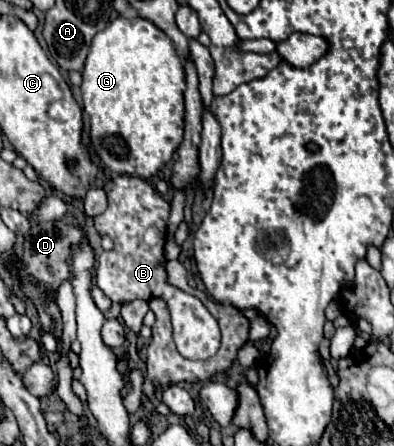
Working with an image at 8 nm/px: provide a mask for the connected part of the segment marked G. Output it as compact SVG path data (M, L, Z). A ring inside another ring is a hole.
M118 17L104 31L100 31L90 47L84 71L82 71L82 107L90 117L90 141L100 161L114 173L130 173L140 179L156 175L156 171L168 163L182 143L184 125L184 61L178 55L174 43L152 21L134 17Z

